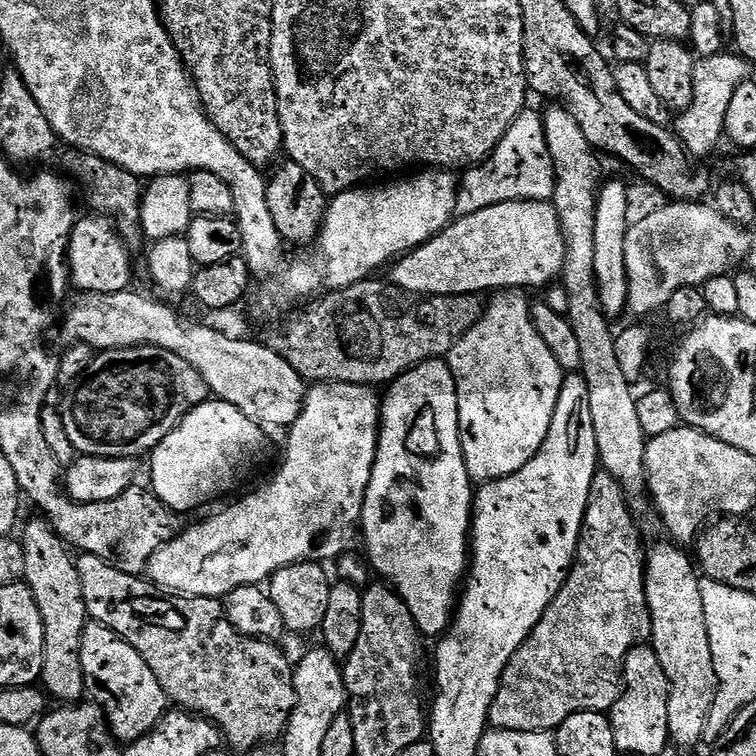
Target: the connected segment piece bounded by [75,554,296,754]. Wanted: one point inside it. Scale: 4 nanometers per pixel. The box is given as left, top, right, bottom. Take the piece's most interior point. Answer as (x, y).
(245, 686)

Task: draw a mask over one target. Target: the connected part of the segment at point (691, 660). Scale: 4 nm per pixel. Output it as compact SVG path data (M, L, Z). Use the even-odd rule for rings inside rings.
M675 542L647 549L644 565L646 600L652 623L650 646L668 679L668 735L677 749L692 748L704 736L718 703L716 659L710 650L706 610L702 606L701 573Z

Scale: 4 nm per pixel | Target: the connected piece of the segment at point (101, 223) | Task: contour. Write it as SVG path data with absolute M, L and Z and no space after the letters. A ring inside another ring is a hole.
M88 214L88 217L77 219L72 239L68 241L68 270L70 273L70 284L77 293L87 294L97 292L98 294L114 294L115 292L126 292L133 287L132 284L132 256L128 253L129 245L123 236L116 230L116 225L107 216L99 214Z

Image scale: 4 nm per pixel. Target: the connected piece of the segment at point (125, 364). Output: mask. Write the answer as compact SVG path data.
M110 348L101 351L90 366L90 370L86 370L86 374L82 374L76 381L72 383L71 388L63 393L64 401L58 404L60 413L62 414L62 423L66 425L66 434L70 437L70 442L74 442L77 453L82 456L105 456L106 458L140 458L140 455L151 453L162 442L162 438L166 438L166 434L170 434L182 422L182 418L186 418L186 414L190 410L194 410L199 404L209 399L210 393L206 382L202 378L202 374L198 374L198 370L194 370L194 366L190 366L190 362L186 362L186 358L178 358L178 354L174 354L170 350L162 350L161 348Z

